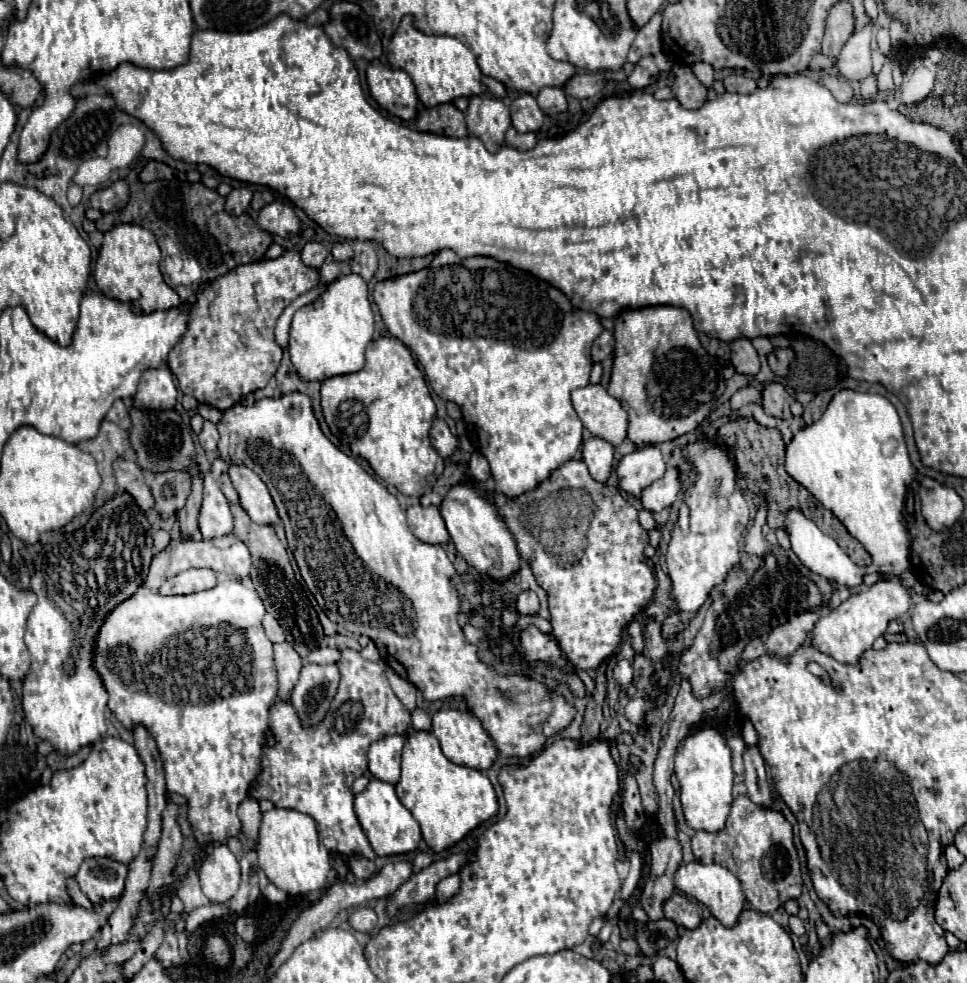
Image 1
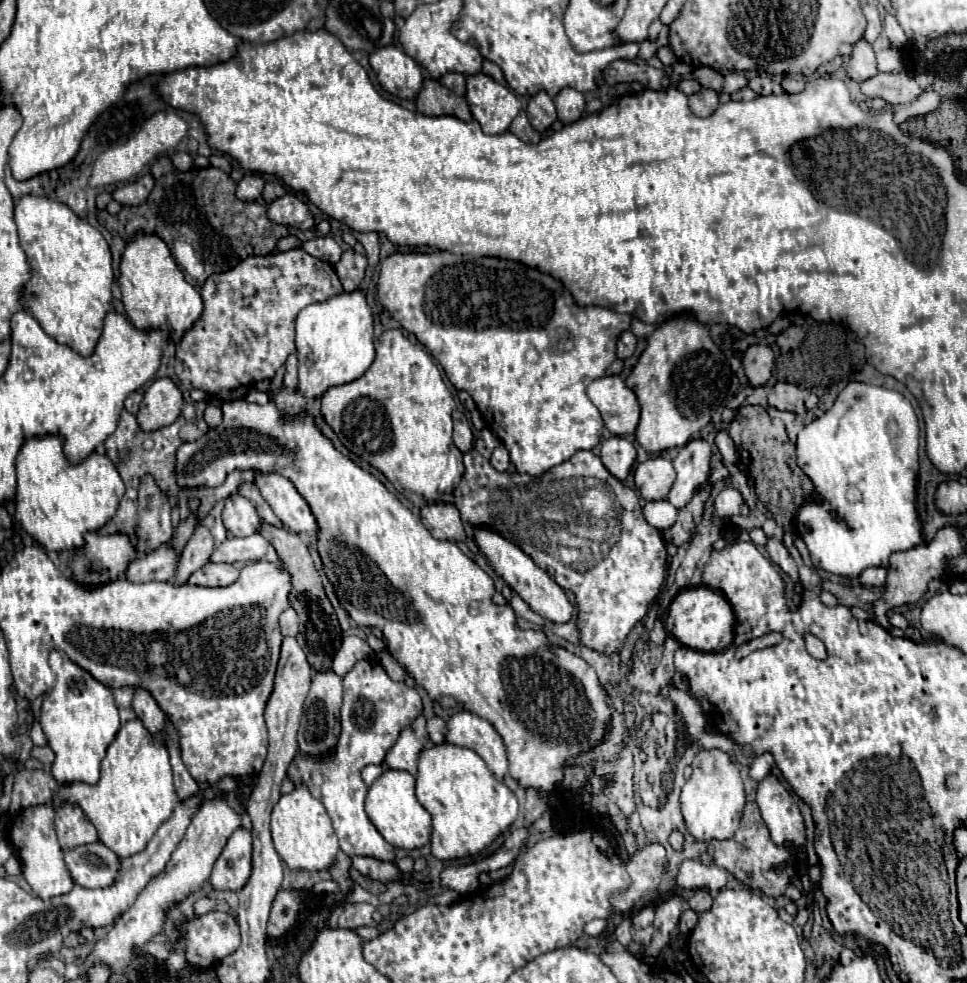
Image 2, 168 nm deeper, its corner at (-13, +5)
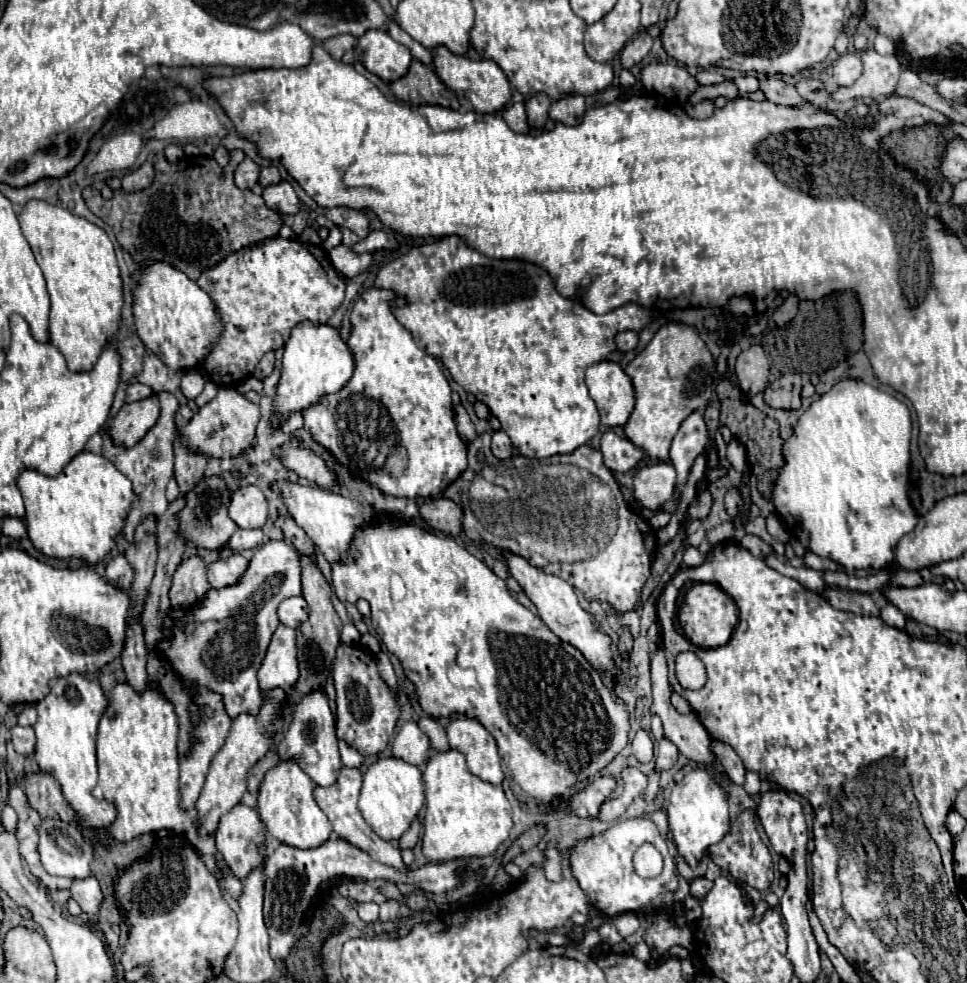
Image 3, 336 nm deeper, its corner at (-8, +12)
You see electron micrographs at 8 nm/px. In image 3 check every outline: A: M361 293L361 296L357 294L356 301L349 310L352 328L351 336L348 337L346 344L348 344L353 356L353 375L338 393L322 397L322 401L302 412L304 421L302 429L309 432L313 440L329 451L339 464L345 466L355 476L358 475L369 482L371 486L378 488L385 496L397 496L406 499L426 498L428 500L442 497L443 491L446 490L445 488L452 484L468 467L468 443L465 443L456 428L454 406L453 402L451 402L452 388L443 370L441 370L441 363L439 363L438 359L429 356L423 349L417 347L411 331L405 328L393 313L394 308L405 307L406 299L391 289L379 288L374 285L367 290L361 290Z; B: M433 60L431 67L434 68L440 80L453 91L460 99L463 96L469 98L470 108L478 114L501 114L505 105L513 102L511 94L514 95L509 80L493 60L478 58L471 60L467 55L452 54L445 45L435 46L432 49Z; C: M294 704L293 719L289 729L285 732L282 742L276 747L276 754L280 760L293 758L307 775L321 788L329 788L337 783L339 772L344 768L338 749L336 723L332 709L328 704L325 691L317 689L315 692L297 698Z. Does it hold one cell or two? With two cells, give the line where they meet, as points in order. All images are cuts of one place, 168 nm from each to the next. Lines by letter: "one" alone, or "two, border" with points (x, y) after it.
A: one
B: one
C: one

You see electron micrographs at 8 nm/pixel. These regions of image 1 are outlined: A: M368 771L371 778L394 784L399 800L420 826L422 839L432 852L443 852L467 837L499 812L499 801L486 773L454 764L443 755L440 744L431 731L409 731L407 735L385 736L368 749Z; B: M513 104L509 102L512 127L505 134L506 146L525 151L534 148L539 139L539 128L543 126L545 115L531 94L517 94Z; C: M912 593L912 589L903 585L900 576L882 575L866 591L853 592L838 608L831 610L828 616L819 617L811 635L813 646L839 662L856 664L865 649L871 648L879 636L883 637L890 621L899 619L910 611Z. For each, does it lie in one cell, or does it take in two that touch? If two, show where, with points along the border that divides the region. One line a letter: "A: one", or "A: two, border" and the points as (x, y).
A: two, border (406, 735), (399, 762), (400, 776), (395, 785)
B: two, border (512, 127), (519, 132), (532, 131), (537, 134)
C: one

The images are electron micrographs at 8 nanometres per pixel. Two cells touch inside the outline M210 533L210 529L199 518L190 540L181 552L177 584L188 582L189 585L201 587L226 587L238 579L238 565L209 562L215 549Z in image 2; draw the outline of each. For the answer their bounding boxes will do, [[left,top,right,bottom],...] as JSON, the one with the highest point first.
[[177,518,215,584],[188,563,240,587]]

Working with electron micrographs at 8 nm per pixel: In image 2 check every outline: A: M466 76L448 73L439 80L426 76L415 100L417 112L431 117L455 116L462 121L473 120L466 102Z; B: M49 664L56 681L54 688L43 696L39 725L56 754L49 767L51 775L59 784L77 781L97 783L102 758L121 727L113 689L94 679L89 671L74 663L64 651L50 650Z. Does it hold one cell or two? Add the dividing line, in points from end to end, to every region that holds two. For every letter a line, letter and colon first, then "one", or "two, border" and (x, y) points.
A: two, border (438, 80), (454, 93), (463, 97)
B: one

